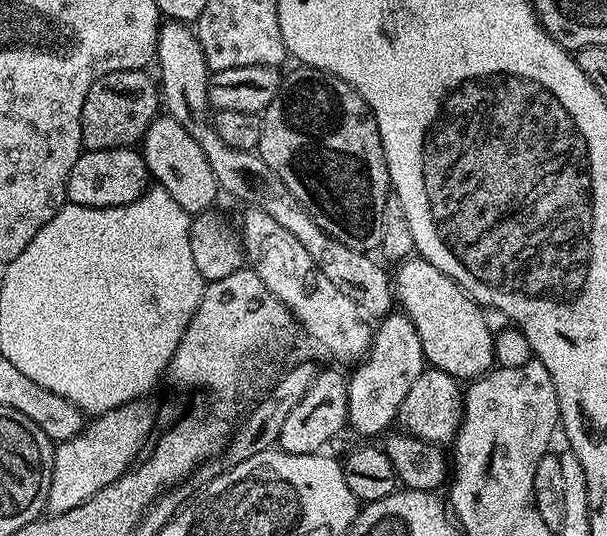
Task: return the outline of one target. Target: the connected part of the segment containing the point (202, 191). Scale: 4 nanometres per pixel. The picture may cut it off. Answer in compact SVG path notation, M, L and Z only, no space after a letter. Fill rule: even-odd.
M168 114L158 115L145 132L139 151L145 157L150 177L164 188L167 194L171 194L171 198L175 198L175 202L179 202L185 212L198 214L214 205L213 200L219 196L219 189L210 163L207 162L207 154L203 154L195 138L176 118Z

